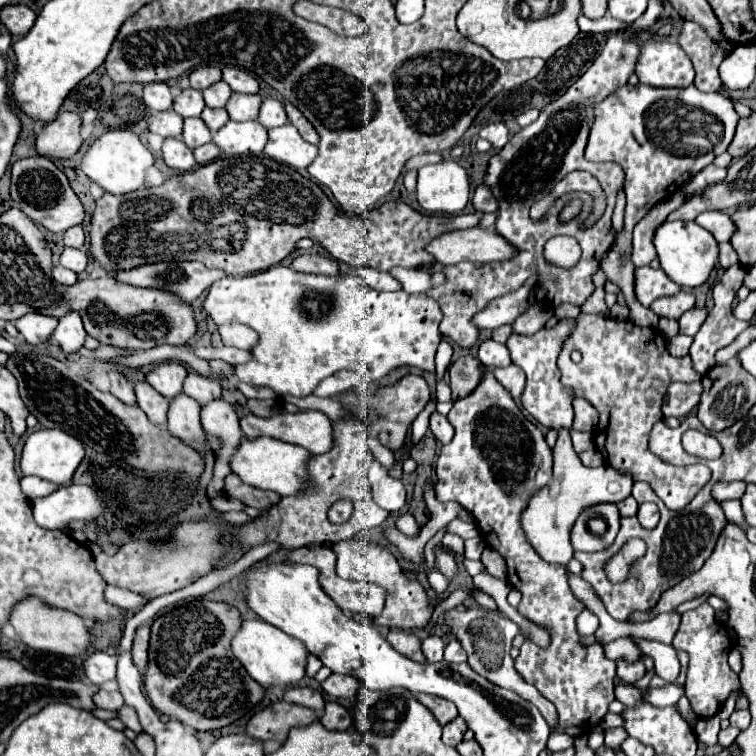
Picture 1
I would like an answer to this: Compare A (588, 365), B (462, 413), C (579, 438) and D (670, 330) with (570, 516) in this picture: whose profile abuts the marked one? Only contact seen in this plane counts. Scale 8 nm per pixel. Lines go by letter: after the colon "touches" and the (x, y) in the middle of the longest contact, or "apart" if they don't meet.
A: touches (621, 470)
B: touches (525, 508)
C: touches (572, 443)
D: apart

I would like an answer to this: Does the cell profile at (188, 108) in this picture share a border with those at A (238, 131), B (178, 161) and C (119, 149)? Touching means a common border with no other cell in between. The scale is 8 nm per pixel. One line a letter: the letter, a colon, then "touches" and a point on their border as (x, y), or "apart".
A: apart
B: apart
C: apart

